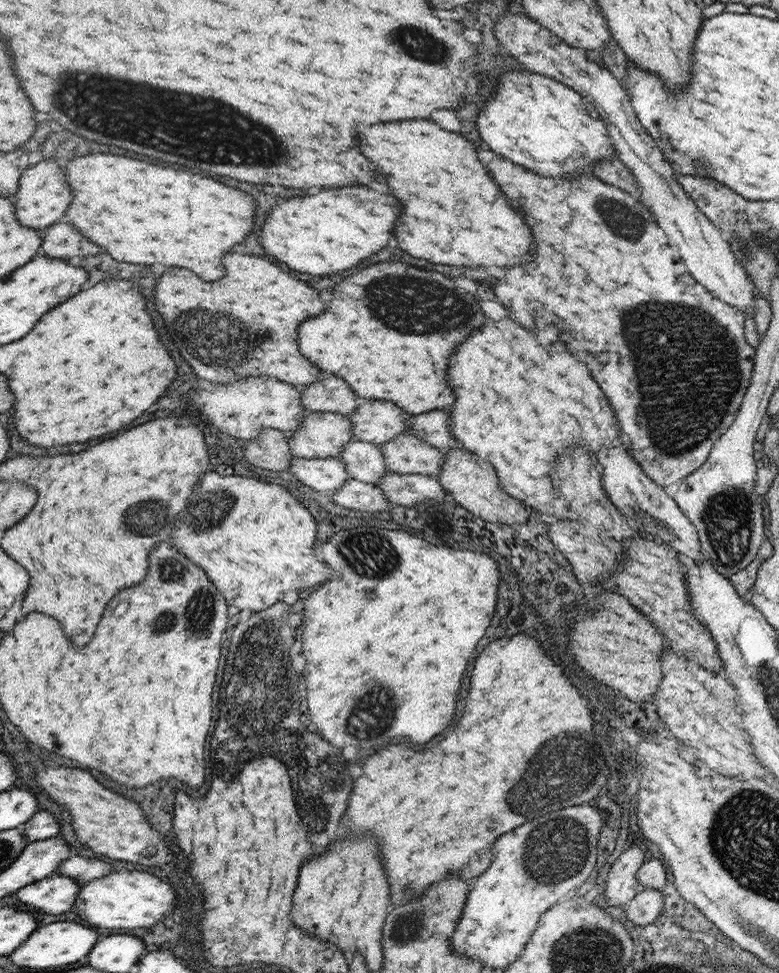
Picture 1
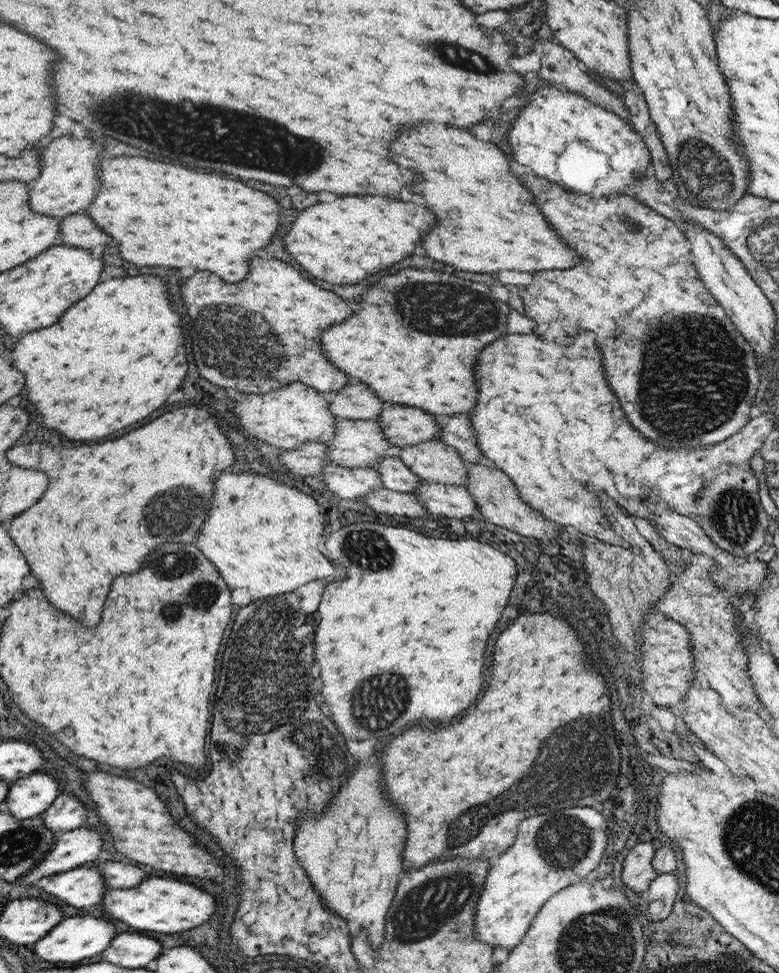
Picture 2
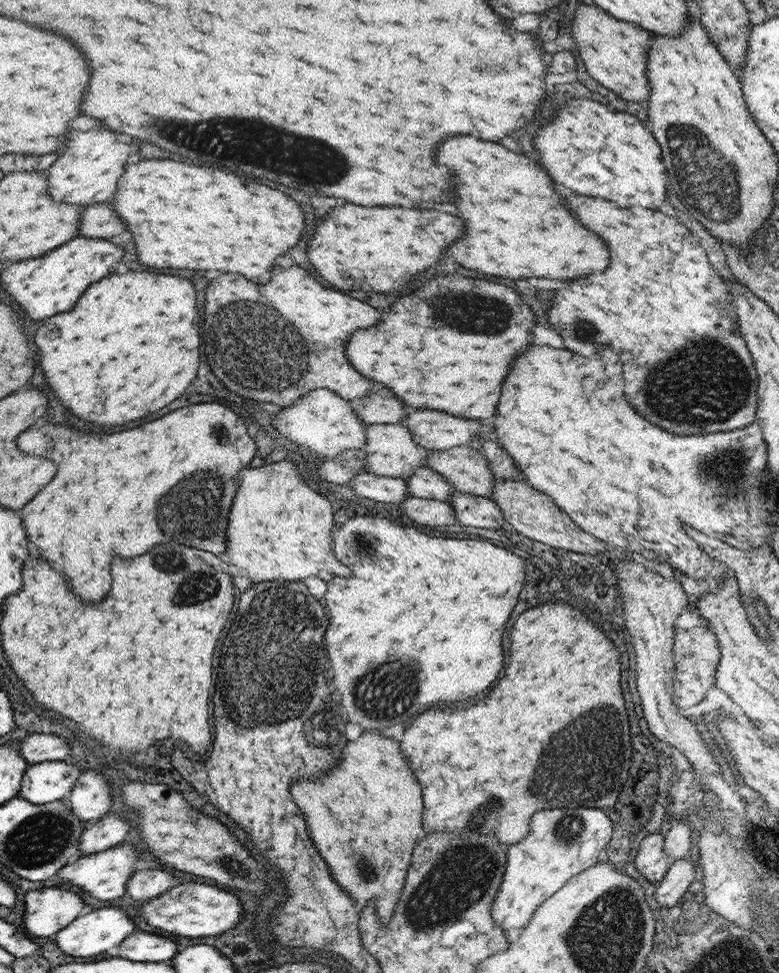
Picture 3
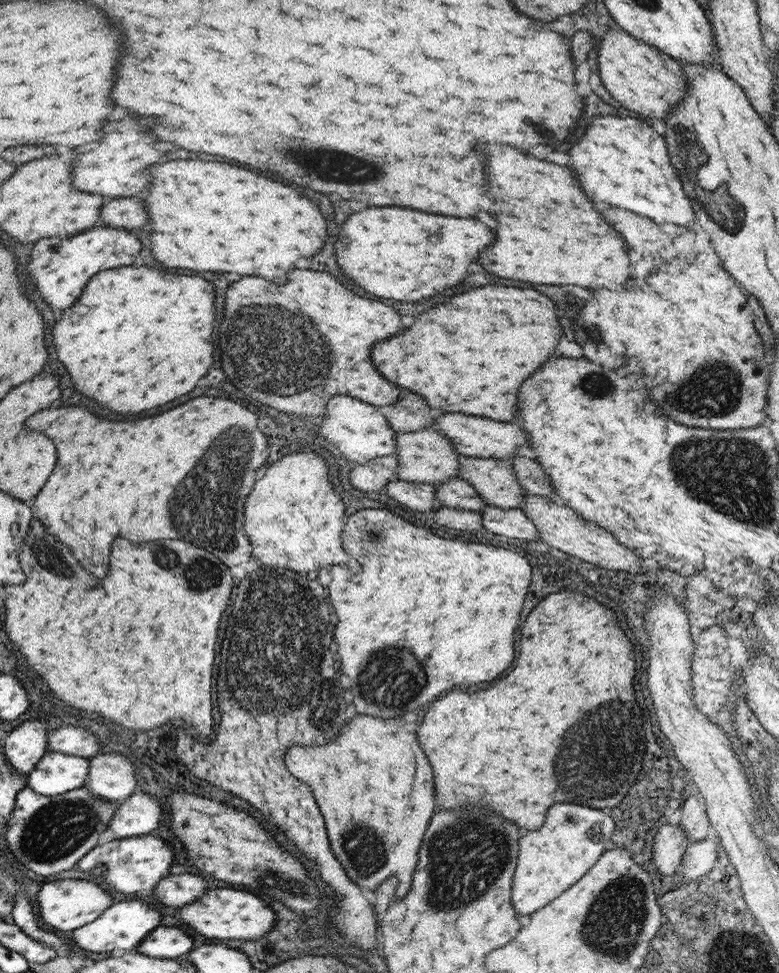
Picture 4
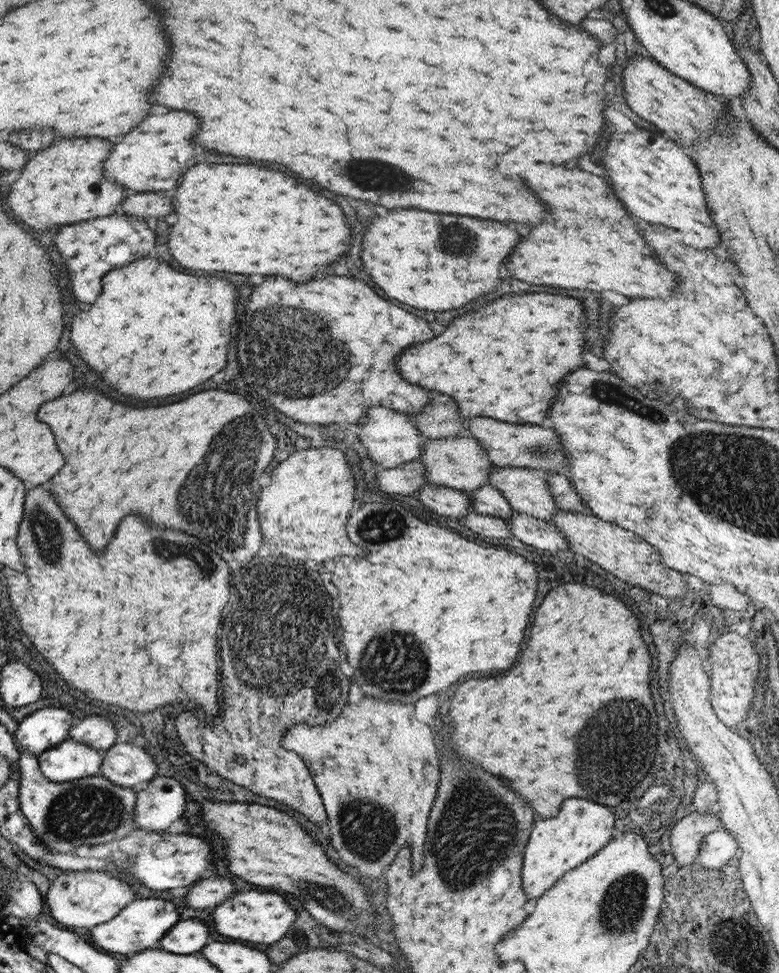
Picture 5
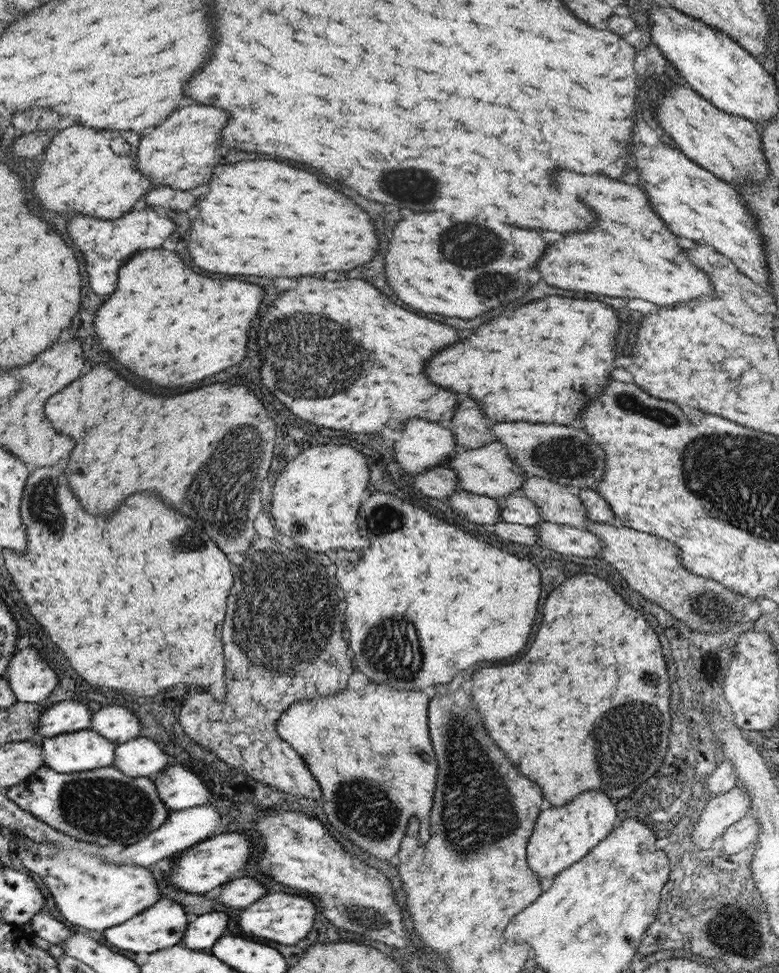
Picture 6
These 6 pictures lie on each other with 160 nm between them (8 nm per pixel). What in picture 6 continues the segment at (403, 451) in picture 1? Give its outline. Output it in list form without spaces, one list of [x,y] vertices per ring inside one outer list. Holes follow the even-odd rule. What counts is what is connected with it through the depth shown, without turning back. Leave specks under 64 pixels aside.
[[[528,474],[519,494],[538,505],[543,516],[542,520],[545,522],[572,526],[578,529],[586,529],[588,527],[590,521],[587,517],[584,503],[579,497],[579,489],[576,487],[564,486],[548,478]]]

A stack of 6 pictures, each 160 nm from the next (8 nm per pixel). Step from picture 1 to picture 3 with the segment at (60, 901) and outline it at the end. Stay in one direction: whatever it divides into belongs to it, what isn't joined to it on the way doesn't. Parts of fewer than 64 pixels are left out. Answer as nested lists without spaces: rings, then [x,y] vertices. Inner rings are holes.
[[[120,843],[108,850],[81,856],[76,863],[64,866],[58,876],[72,886],[76,886],[78,890],[81,888],[95,900],[100,898],[102,902],[106,902],[106,900],[116,900],[120,896],[126,896],[126,883],[136,873],[137,861],[140,860],[142,860],[142,853],[136,852],[136,846]]]

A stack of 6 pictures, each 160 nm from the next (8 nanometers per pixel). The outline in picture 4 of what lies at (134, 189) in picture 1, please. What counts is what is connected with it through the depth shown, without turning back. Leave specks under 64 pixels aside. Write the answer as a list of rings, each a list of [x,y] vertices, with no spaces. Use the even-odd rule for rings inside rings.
[[[174,160],[174,162],[160,162],[156,163],[156,166],[150,167],[150,176],[152,176],[152,188],[150,188],[150,196],[144,200],[148,204],[148,214],[150,214],[150,220],[154,224],[154,236],[152,238],[152,252],[154,256],[168,268],[184,268],[184,270],[212,270],[212,272],[236,272],[236,274],[244,274],[244,276],[262,276],[262,278],[268,278],[270,282],[288,282],[288,270],[290,270],[290,264],[292,264],[292,270],[294,270],[294,264],[296,260],[300,258],[310,258],[314,256],[316,252],[322,250],[322,246],[326,244],[326,238],[328,238],[328,226],[326,226],[326,220],[324,216],[320,214],[320,208],[318,204],[314,204],[312,200],[300,196],[294,188],[290,186],[284,186],[280,182],[274,182],[274,180],[268,180],[264,176],[258,176],[254,172],[248,172],[244,168],[238,168],[238,166],[230,166],[230,164],[220,164],[220,162],[202,162],[202,160]]]

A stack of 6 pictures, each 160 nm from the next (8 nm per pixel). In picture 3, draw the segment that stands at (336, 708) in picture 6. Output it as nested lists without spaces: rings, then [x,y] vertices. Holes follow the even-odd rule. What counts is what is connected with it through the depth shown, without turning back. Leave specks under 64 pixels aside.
[[[364,732],[344,754],[340,766],[322,773],[319,777],[294,781],[291,784],[291,795],[301,808],[307,820],[307,829],[312,842],[318,846],[318,852],[330,870],[334,882],[346,891],[354,904],[367,905],[369,900],[375,904],[376,913],[384,925],[390,922],[392,912],[403,895],[404,878],[410,868],[412,850],[422,830],[422,788],[414,772],[410,770],[408,760],[400,750],[400,744],[394,738],[386,738],[382,732]]]

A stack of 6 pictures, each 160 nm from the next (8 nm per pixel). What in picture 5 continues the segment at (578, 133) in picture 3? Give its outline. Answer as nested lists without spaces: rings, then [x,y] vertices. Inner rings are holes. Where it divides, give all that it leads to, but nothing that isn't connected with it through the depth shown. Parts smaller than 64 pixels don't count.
[[[636,130],[630,134],[612,134],[604,150],[604,168],[620,202],[634,216],[652,224],[670,226],[684,233],[684,240],[697,249],[722,250],[721,232],[711,219],[707,194],[700,169],[679,144],[663,133]]]

